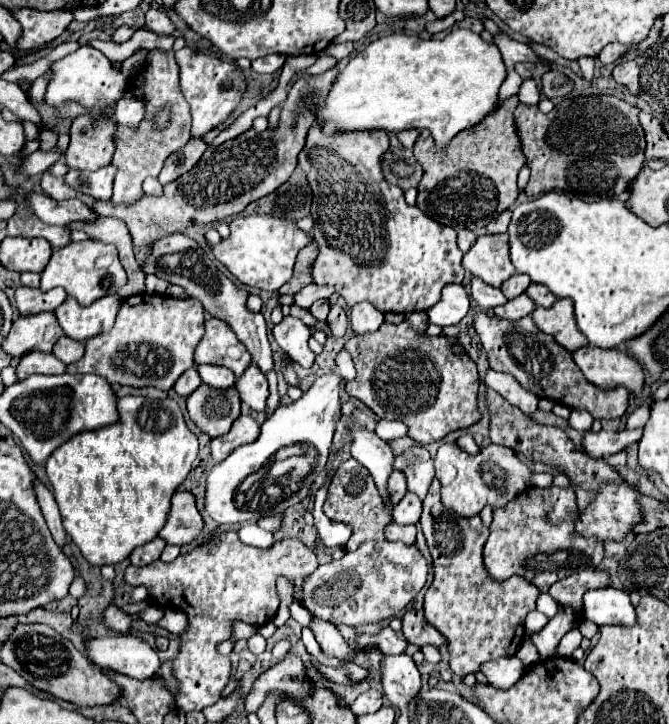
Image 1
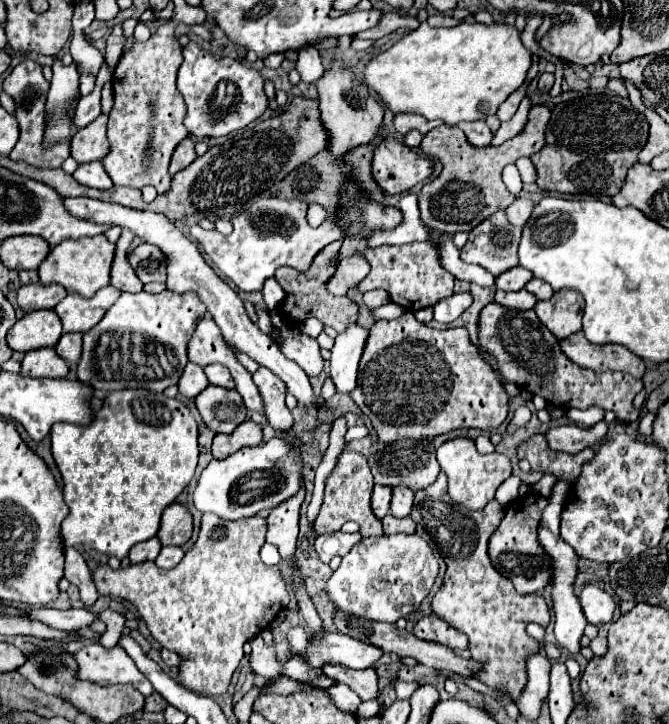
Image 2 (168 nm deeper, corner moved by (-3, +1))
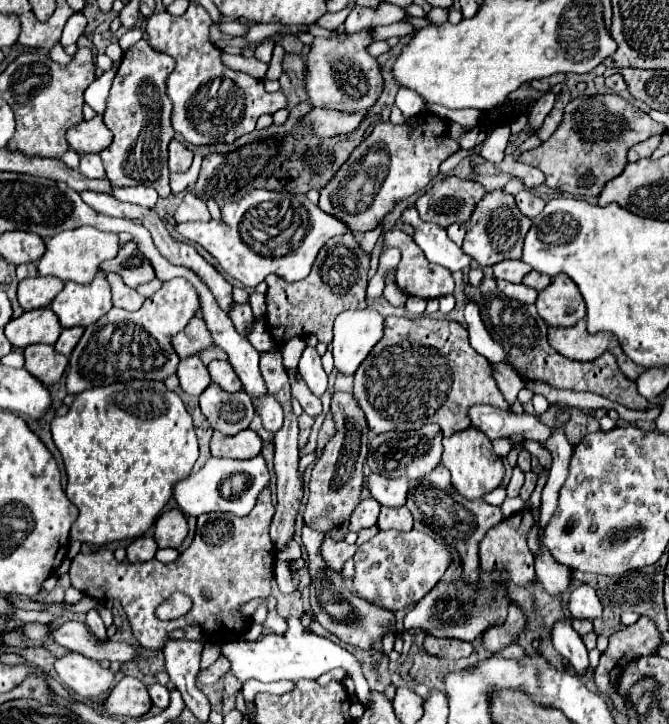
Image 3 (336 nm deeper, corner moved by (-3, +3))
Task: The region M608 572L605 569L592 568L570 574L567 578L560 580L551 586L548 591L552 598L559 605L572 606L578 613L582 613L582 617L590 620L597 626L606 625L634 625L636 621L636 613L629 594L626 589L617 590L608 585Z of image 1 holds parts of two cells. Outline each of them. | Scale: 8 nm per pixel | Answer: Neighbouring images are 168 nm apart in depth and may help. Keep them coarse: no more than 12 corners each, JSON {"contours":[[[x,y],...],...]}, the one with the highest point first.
{"contours":[[[608,572],[570,574],[548,591],[559,605],[582,613],[583,595],[608,585]],[[626,589],[583,595],[582,617],[597,626],[634,625]]]}

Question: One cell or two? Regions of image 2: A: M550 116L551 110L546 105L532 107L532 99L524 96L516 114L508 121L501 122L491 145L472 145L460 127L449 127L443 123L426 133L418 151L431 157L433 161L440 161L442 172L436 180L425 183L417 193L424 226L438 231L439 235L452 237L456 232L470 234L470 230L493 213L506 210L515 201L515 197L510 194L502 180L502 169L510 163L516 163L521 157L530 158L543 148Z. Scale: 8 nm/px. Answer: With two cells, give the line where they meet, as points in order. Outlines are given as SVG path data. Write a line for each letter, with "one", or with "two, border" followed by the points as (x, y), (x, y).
A: two, border (532, 107), (527, 112), (525, 124), (519, 131), (499, 145), (491, 144)

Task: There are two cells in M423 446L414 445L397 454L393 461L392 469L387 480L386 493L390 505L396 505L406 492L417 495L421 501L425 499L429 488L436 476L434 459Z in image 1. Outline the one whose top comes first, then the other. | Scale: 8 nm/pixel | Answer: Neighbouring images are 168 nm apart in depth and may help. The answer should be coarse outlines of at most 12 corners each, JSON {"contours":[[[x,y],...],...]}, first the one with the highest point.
{"contours":[[[424,445],[397,454],[393,470],[408,492],[425,499],[436,476]],[[394,470],[387,480],[390,505],[408,492],[405,476]]]}

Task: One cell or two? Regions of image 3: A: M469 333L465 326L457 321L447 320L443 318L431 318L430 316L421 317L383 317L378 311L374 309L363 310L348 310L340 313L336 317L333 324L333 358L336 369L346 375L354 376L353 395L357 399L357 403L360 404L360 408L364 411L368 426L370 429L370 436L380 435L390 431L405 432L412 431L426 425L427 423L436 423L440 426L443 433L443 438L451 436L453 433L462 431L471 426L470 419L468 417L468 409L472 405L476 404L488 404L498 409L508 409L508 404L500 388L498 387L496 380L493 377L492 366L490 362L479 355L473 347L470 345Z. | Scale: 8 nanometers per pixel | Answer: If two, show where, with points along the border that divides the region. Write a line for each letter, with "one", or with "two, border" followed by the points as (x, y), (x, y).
A: two, border (385, 318), (381, 338), (355, 369), (354, 375)

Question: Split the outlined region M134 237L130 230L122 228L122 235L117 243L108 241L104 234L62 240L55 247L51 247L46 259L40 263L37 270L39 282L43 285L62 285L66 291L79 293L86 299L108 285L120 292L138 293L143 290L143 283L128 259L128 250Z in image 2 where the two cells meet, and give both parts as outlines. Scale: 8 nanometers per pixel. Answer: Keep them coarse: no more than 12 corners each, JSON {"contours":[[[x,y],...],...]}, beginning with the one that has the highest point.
{"contours":[[[127,228],[116,244],[110,285],[138,293],[143,283],[129,264],[135,235]],[[66,239],[38,267],[39,282],[88,299],[110,285],[116,244]]]}

